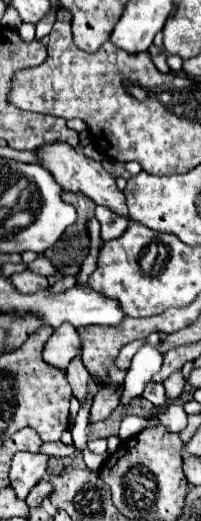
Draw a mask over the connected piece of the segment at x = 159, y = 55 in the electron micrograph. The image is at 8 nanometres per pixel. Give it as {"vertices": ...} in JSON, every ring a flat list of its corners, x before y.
{"vertices":[[150,47,148,49,150,51,150,55,152,55,152,61,154,61,154,65,156,65,156,69,158,71,162,71,162,73,170,73,170,67,168,67,168,63,166,63,166,51,164,49,160,49,160,47]]}

